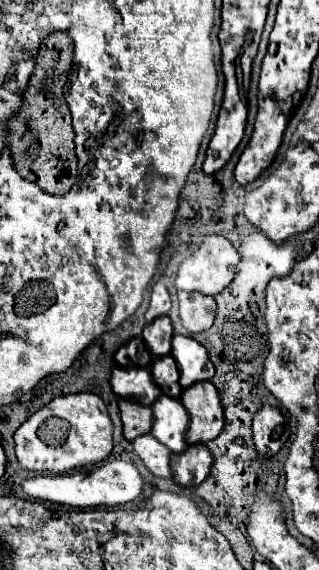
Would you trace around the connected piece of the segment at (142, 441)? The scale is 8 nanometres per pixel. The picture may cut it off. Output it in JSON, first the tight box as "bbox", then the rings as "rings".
{"bbox":[133,434,173,478],"rings":[[[151,434],[147,436],[139,436],[133,442],[135,452],[141,456],[141,460],[145,462],[145,466],[159,478],[171,478],[171,456],[173,452],[167,450],[167,446],[163,446],[159,440],[155,440]]]}

